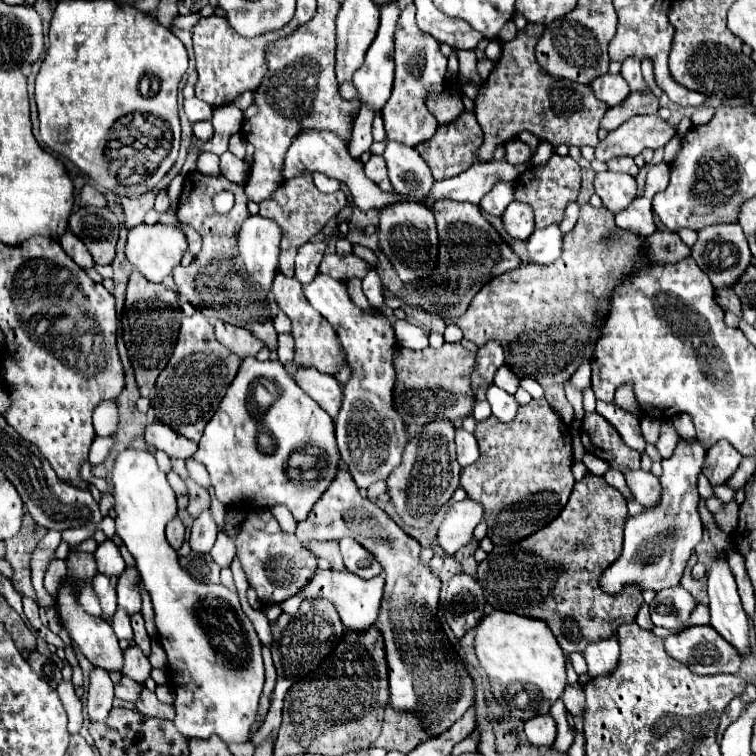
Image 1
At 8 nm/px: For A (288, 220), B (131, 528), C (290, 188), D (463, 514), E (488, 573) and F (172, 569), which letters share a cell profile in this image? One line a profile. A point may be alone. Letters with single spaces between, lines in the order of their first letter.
A C
B F
D
E

